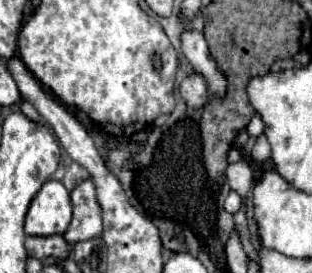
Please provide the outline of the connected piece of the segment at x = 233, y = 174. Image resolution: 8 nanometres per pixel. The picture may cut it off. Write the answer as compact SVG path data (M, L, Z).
M241 160L235 164L229 164L225 170L225 176L231 190L237 192L242 198L247 197L254 185L253 169L248 161Z

